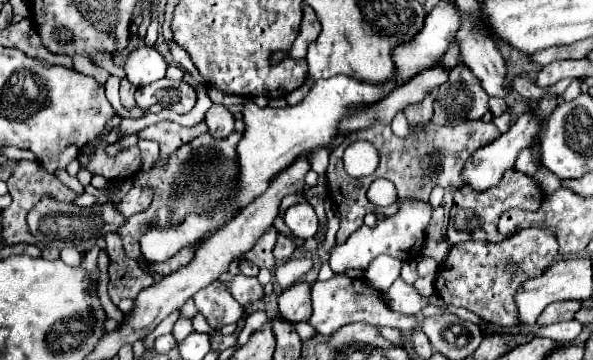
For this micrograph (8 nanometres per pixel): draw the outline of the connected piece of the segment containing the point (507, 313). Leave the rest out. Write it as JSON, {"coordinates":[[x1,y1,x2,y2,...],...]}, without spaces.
{"coordinates":[[545,227,523,229,501,243,465,241,453,245,445,261,439,265,435,289,445,303,465,307,489,323,499,327,517,325,519,321,515,321,513,295,519,281,535,275,539,277,539,273,543,273,557,259,557,249,559,245,553,233]]}

